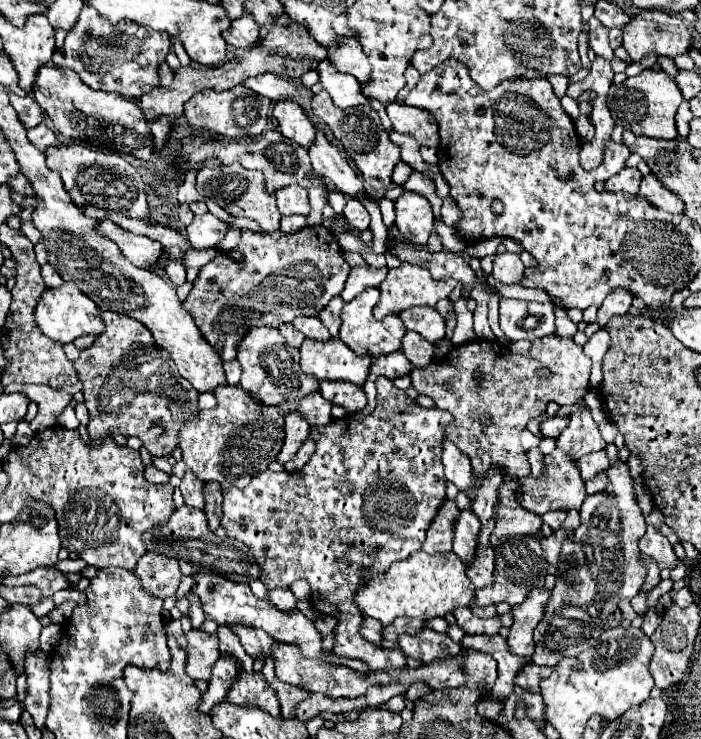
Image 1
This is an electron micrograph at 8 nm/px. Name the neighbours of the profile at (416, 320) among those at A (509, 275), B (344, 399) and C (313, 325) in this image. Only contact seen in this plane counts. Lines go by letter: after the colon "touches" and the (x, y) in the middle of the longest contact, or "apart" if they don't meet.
A: apart
B: apart
C: apart

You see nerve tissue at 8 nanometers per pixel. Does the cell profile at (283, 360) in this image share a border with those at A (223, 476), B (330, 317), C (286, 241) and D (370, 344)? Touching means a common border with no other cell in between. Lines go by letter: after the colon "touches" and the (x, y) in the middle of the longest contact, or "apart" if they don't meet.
A: touches (255, 399)
B: apart
C: touches (248, 332)
D: apart

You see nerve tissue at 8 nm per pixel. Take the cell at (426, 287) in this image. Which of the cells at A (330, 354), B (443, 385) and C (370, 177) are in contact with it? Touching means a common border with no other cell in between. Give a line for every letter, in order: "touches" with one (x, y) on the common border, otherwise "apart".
A: apart
B: apart
C: apart

